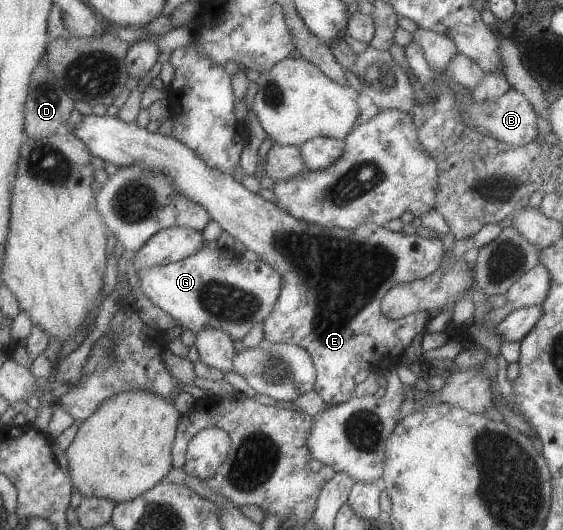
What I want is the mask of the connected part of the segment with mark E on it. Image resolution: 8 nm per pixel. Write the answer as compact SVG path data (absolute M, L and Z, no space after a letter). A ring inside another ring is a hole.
M85 115L77 127L73 127L72 134L85 143L92 156L117 167L137 165L141 169L167 175L179 195L203 207L211 221L215 221L233 240L243 243L247 250L256 253L261 261L265 261L273 271L279 273L281 291L269 317L265 317L262 323L262 337L269 343L297 345L307 351L316 369L312 390L327 406L345 403L351 397L356 386L353 376L358 370L394 368L413 337L425 331L429 316L392 320L380 316L380 305L391 285L412 282L439 269L445 253L438 237L426 239L417 234L403 235L372 223L357 225L351 230L305 223L295 219L273 202L263 200L259 194L247 190L232 175L221 173L219 169L209 169L193 151L171 136L147 132L135 122L123 123L116 115Z

